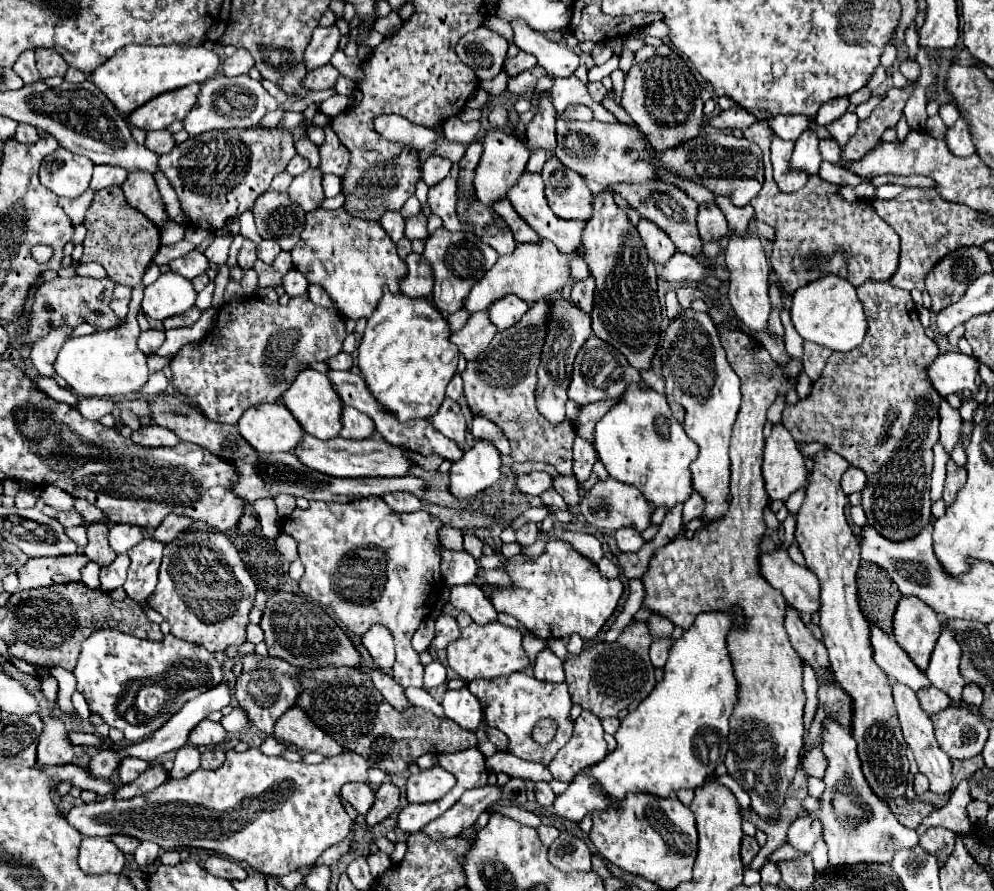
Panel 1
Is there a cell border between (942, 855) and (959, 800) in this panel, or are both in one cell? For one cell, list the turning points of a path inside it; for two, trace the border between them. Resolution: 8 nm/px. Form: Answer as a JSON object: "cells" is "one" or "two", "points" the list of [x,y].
{"cells":"two","points":[[920,837],[922,836],[922,833],[925,833],[929,828],[934,827],[948,828],[950,829],[950,831],[958,833]]}

